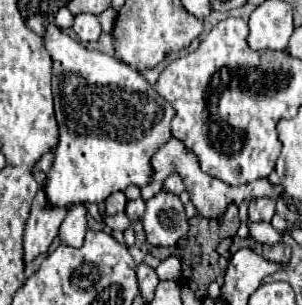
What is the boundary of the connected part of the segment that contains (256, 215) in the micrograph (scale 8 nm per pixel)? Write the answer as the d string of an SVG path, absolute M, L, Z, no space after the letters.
M262 197L250 201L250 221L270 221L276 211L276 199Z

